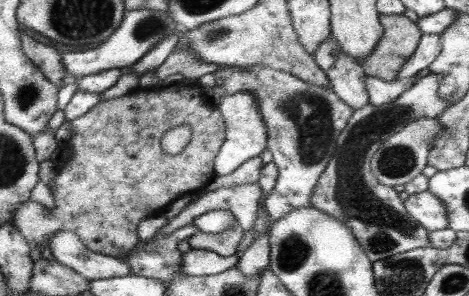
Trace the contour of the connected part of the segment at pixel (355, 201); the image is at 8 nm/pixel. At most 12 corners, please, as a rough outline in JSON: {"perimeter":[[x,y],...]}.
{"perimeter":[[439,75],[352,111],[310,196],[371,263],[429,244],[369,158],[450,105]]}

